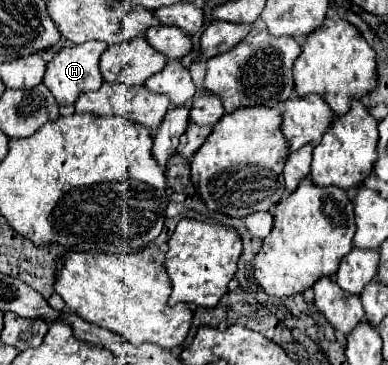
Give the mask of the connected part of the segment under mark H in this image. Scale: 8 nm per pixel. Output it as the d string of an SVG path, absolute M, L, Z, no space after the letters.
M91 40L79 46L71 46L71 48L63 48L59 54L55 54L55 58L47 64L45 70L45 78L43 84L51 90L51 94L55 96L55 100L59 102L59 106L71 106L77 102L79 94L83 92L91 92L91 90L99 90L99 86L103 84L103 76L99 70L99 58L105 52L107 44L99 42L99 40Z

